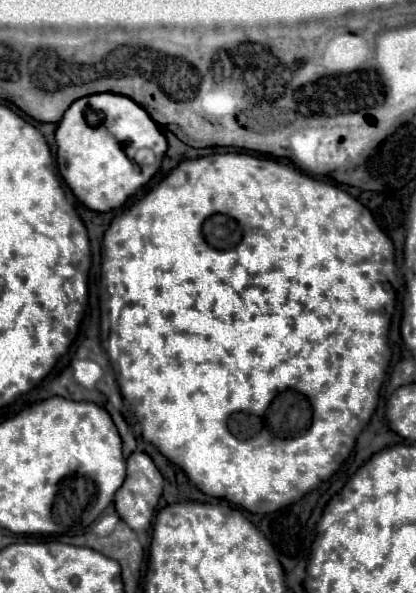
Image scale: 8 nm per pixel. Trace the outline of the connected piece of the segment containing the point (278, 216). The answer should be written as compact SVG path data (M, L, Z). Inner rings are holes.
M230 152L223 154L213 154L213 156L205 156L205 158L197 158L197 160L185 160L181 162L177 168L173 168L166 177L153 189L149 194L145 194L137 204L133 204L123 216L117 216L109 230L105 232L105 238L103 238L103 255L101 264L101 342L103 342L103 348L111 354L113 358L113 364L115 364L115 374L117 374L117 364L119 364L119 376L117 376L117 382L119 382L119 390L121 390L121 396L133 406L135 410L135 418L139 420L141 428L143 428L143 438L147 442L153 442L169 460L180 470L182 470L203 494L207 496L213 496L213 498L223 498L231 504L237 504L237 506L243 506L245 510L253 512L253 514L269 514L269 512L275 512L283 506L289 506L297 500L301 500L309 490L313 490L315 486L319 486L321 482L325 482L329 476L333 476L339 466L349 458L353 446L355 446L355 440L359 436L359 432L365 428L365 424L369 422L369 418L372 417L375 412L375 406L377 406L377 398L379 398L379 388L383 384L383 378L385 378L385 370L389 366L389 358L391 358L391 352L389 352L389 344L387 344L387 334L389 334L389 320L391 320L391 314L393 314L393 304L391 304L391 298L396 294L396 289L393 288L393 281L397 278L394 248L393 242L387 238L387 234L383 234L371 212L361 204L357 202L351 194L347 194L345 190L341 190L334 184L327 184L327 182L319 182L319 180L313 180L309 178L307 174L303 174L303 171L299 168L295 168L290 164L281 163L278 160L271 158L265 158L263 155L257 155L250 152ZM213 214L227 214L235 220L221 220L221 222L211 222ZM207 238L213 240L213 242L239 242L239 246L235 246L235 250L215 250L215 246L207 244Z

